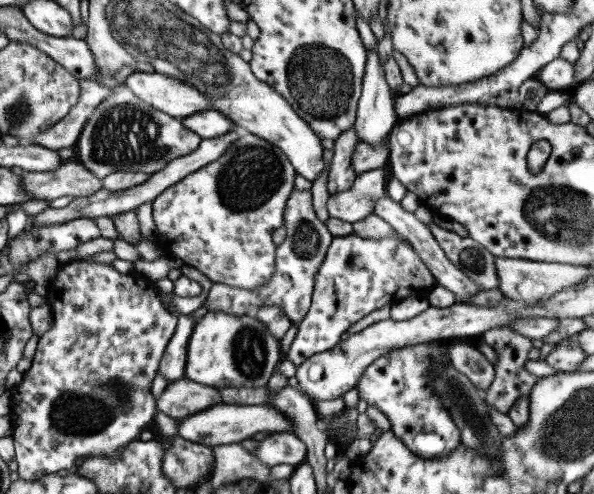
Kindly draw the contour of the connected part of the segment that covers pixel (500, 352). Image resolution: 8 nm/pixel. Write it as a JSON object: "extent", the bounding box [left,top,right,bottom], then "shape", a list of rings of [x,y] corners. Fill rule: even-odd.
{"extent":[478,326,536,414],"shape":[[[505,326],[485,330],[478,340],[495,351],[495,363],[492,365],[495,373],[489,387],[482,392],[483,401],[497,412],[505,414],[517,402],[517,398],[528,400],[531,386],[535,384],[536,376],[529,374],[523,367],[527,362],[527,353],[532,349],[532,341],[515,331],[508,332]]]}

